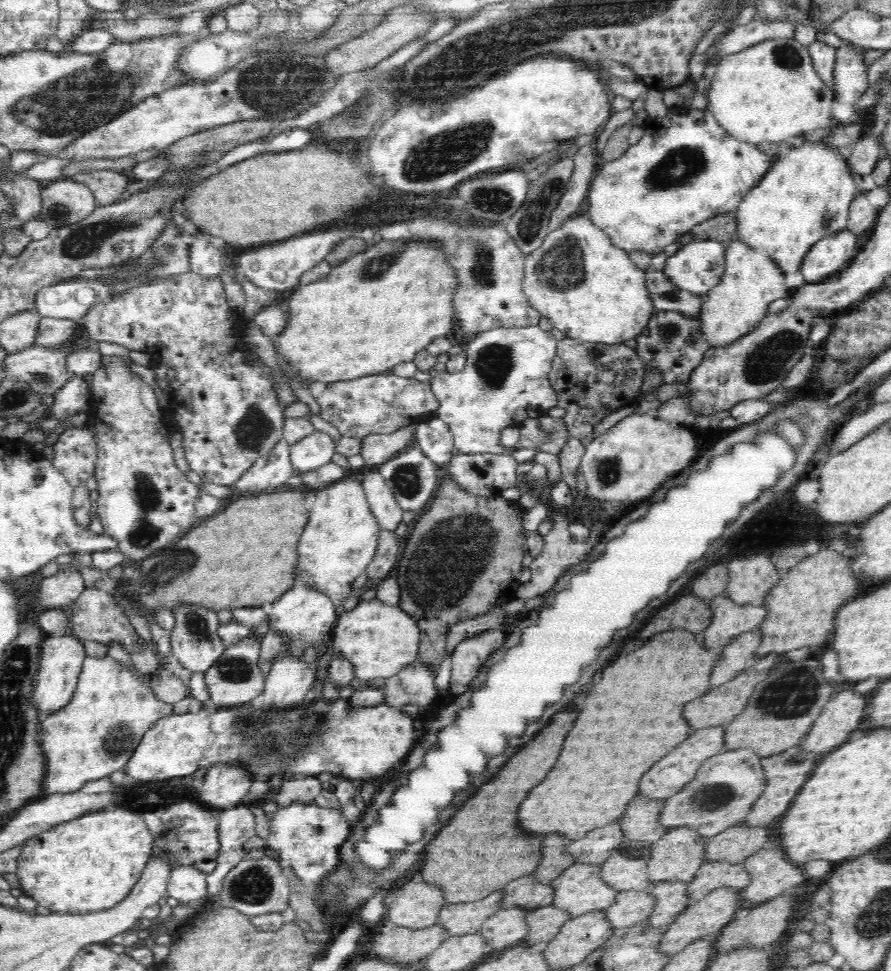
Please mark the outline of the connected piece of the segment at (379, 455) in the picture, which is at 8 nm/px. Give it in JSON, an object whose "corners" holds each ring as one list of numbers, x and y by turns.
{"corners":[[416,422,389,434,370,434,362,438,360,454,365,464,381,465,414,444]]}

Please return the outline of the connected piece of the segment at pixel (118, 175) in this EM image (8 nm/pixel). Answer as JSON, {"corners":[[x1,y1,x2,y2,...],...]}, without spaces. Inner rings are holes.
{"corners":[[94,170,90,173,79,173,71,180,86,185,96,199,96,206,105,207,114,204,126,196,126,188,133,179,129,173,112,170]]}

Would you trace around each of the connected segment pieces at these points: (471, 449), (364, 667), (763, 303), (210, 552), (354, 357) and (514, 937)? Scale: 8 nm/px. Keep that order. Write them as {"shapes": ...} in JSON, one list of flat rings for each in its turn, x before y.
{"shapes":[[[534,326,492,328,474,335,466,348,467,361,461,372,439,373,431,380,431,390,439,401,438,417,448,423,454,447,466,454,509,454,512,450,500,444,501,432,506,427,519,427,523,420,544,417,558,404,556,392,549,380,551,364,556,354,557,341,551,332]],[[378,599,359,601,352,610,341,610,333,628,333,648,354,666,354,677,366,683,374,678,390,678,419,660,420,629,399,606]],[[734,237,725,248,724,256,722,280,706,294,698,316,702,333,710,347,723,347,752,332,767,315,770,302,778,298,788,299,792,292,785,284,786,277,782,269,764,250,758,251]],[[302,487,278,493,260,493,248,498,241,496,226,506,224,512,201,520,174,544,142,559,141,568,135,570,132,576,120,581,118,592,122,598,130,597,132,601,136,601,138,608,144,609,150,617,158,607,168,607,171,610,172,607,181,604,196,604,216,612,223,608,234,610,242,607,268,607,284,592,288,592,296,582,296,548,302,530,308,522,308,510,304,508,306,498,311,498,311,494]],[[380,240,380,242,372,242,368,245,364,252,354,254,339,264,331,267,330,274,315,280,307,285,298,285,292,289,291,293,287,293,287,297,283,297,283,304,287,309,288,318,284,330,273,339,275,350,281,356,283,362,289,364,292,371,296,371,300,379,306,381,321,382,325,385,331,383,340,383,341,381,355,380,363,378,364,376,371,376,372,374,386,373,396,367,396,364,402,364,406,361,412,361,413,358,421,350,426,349,435,338,445,336,453,332,454,326,457,326,455,320,453,306,451,303,456,288,456,275,453,268,447,263,444,253,439,249,439,244,433,240]],[[500,908,496,914,482,923,479,933,490,944,492,953,496,954,501,950,512,947,526,936,526,933,528,933,526,916,528,916,528,910]]]}

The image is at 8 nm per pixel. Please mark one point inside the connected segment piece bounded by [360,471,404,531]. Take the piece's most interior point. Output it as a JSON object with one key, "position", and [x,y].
{"position":[383,504]}

